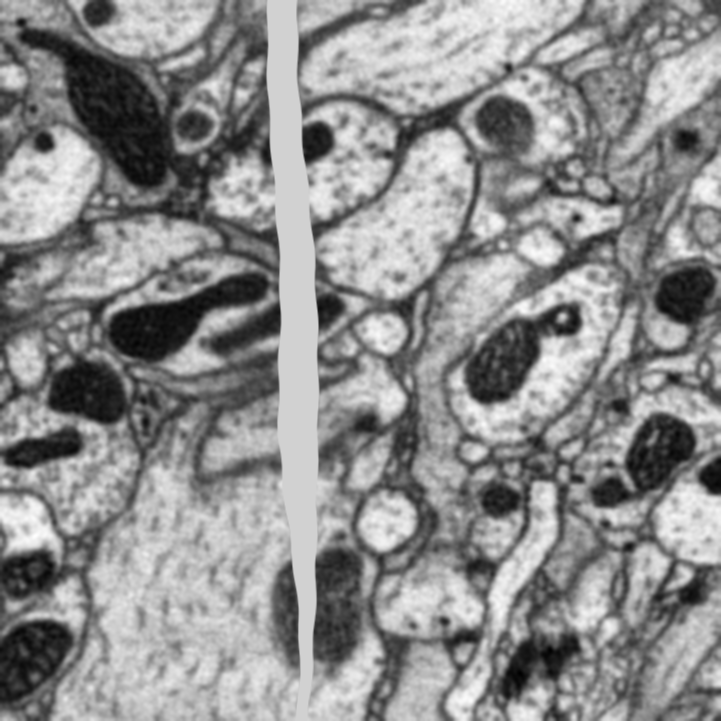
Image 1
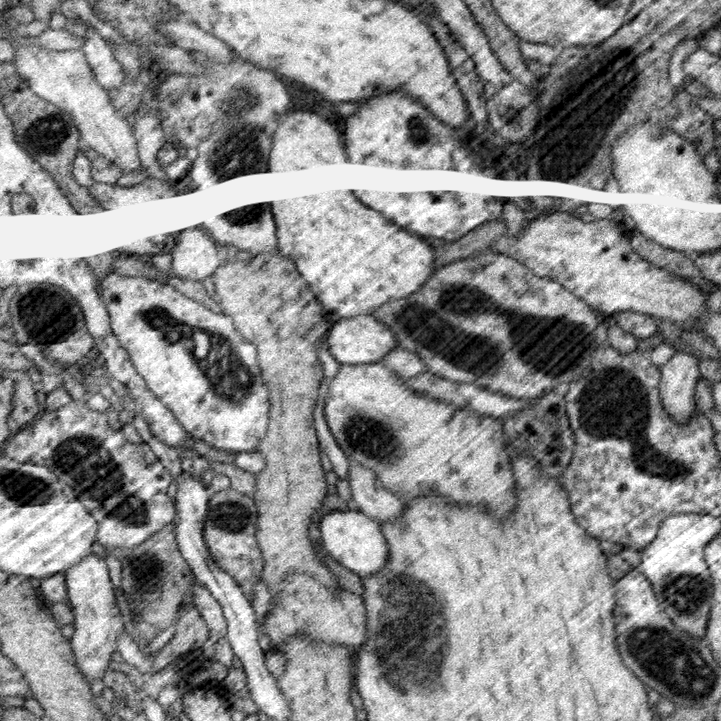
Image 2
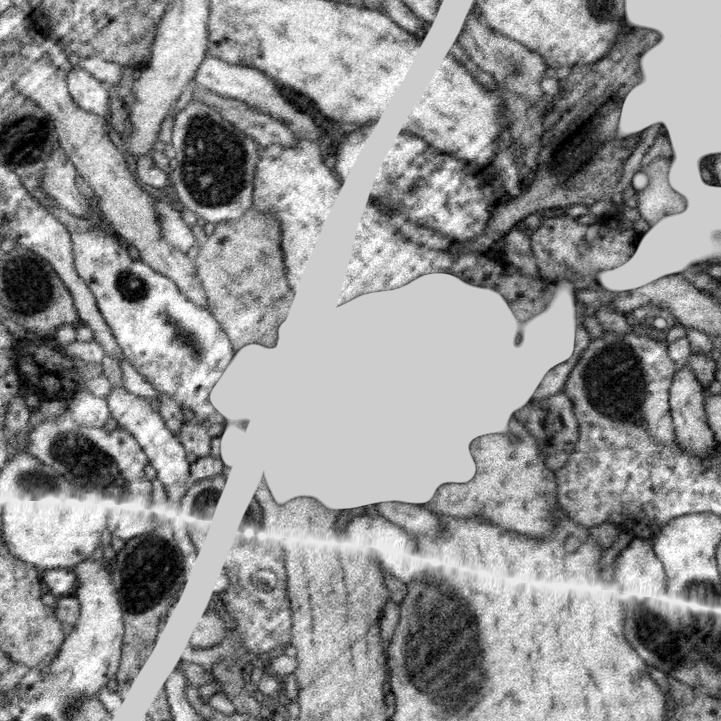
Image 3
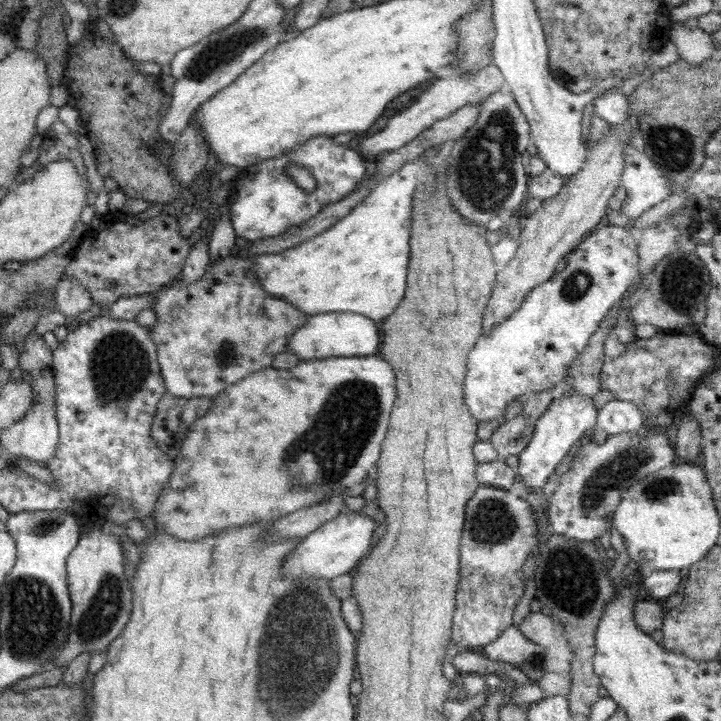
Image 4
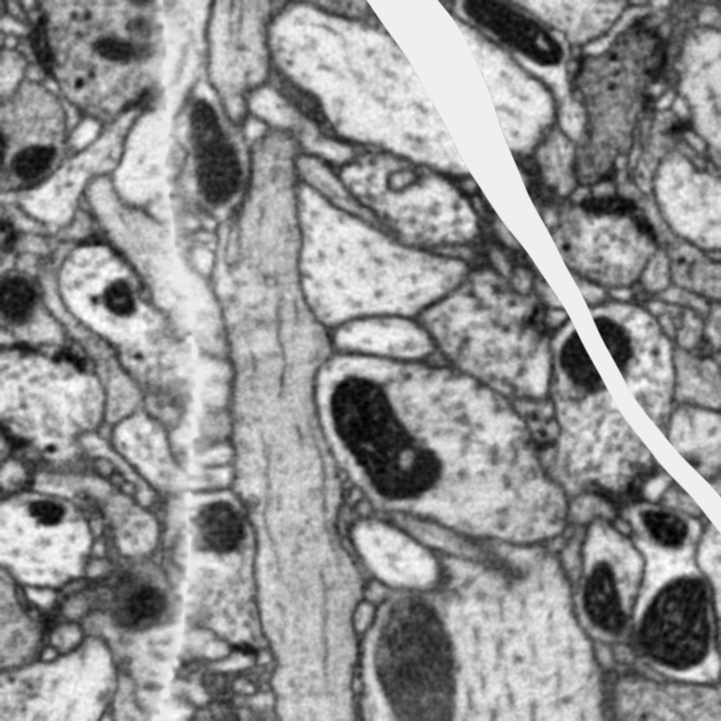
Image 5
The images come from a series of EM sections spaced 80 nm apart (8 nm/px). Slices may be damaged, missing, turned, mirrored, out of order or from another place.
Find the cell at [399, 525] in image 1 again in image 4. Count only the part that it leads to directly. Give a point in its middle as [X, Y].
[334, 548]

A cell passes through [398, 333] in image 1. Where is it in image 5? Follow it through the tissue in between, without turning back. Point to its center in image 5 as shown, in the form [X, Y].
[395, 337]

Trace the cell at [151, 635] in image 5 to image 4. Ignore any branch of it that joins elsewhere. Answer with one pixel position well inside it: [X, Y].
[540, 630]

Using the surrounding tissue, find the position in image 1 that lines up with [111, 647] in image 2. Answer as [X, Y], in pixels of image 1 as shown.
[615, 638]

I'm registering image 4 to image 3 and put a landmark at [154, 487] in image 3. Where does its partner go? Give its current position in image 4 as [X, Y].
[552, 490]

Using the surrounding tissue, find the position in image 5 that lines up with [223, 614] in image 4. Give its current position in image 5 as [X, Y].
[484, 616]

